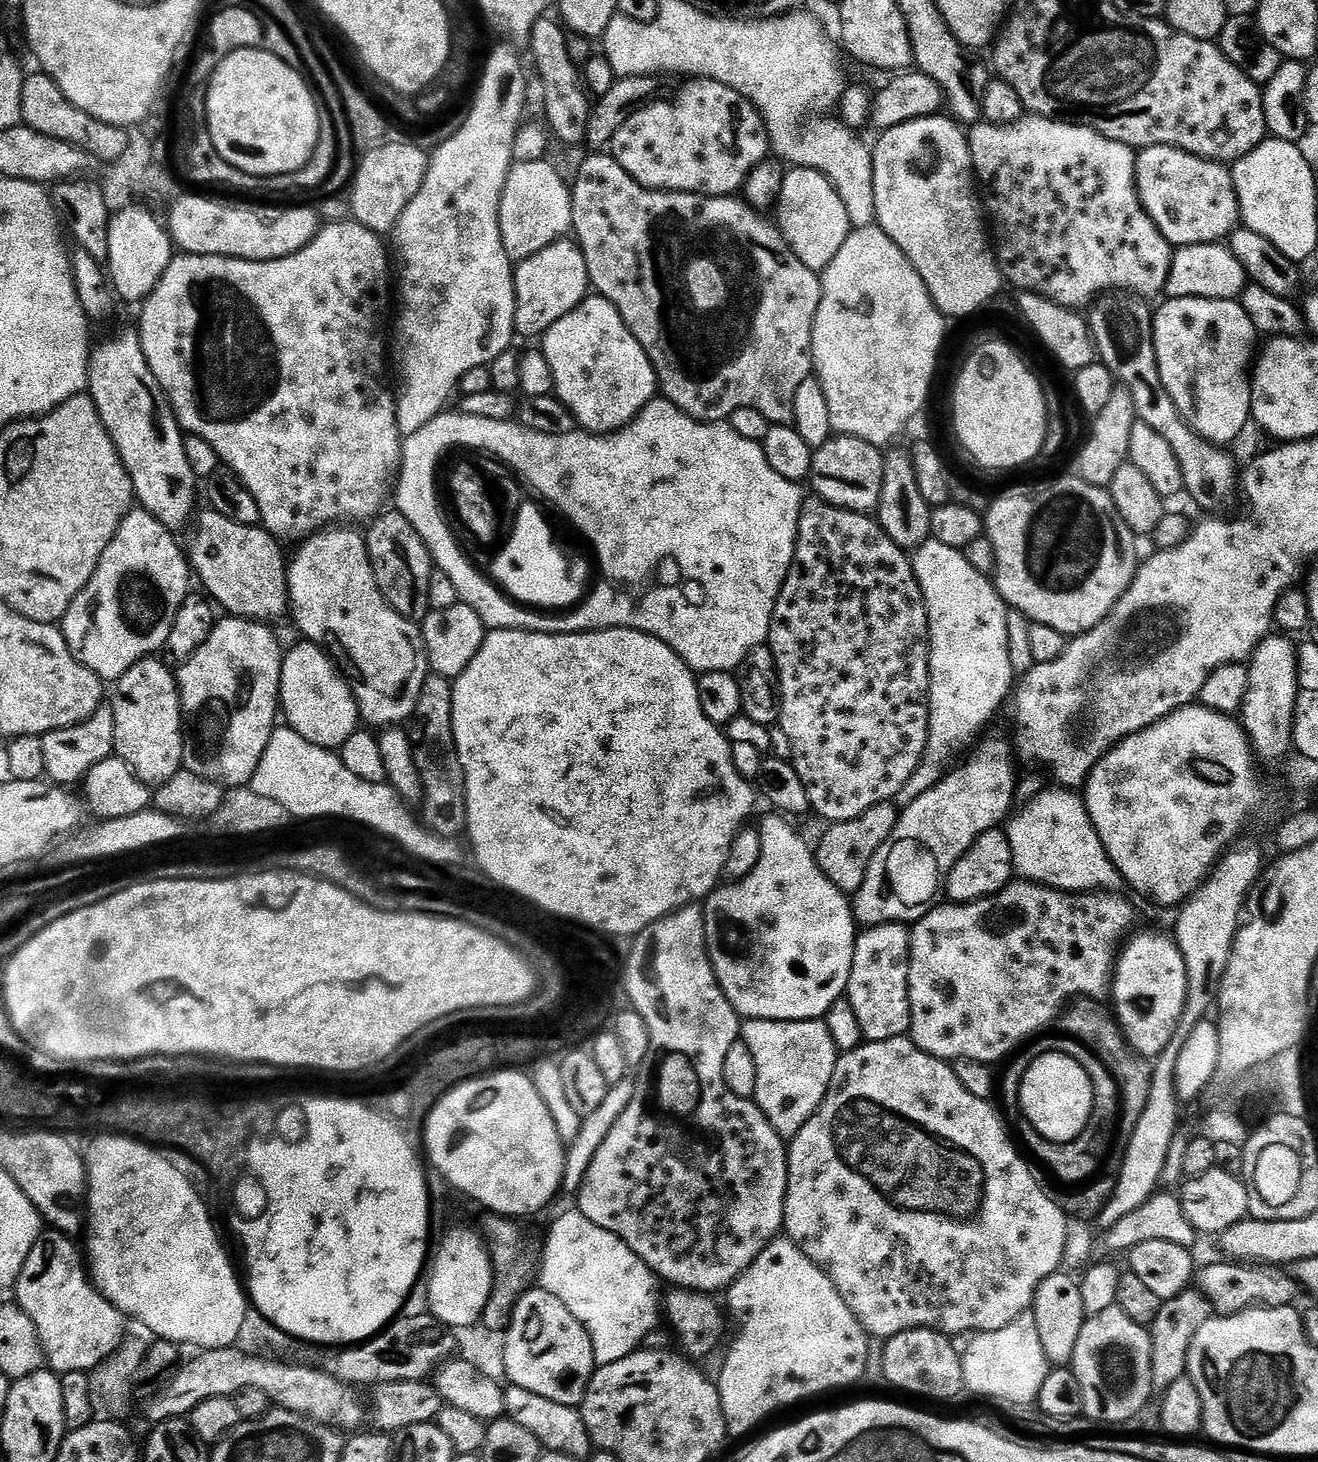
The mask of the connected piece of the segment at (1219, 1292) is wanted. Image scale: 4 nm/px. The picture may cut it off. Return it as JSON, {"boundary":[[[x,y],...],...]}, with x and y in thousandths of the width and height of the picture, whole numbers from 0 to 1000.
{"boundary":[[[940,863],[928,864],[917,865],[909,870],[909,880],[925,899],[936,900],[946,895],[979,895],[984,891],[983,889],[986,885],[988,886],[988,879],[980,869],[965,869]]]}

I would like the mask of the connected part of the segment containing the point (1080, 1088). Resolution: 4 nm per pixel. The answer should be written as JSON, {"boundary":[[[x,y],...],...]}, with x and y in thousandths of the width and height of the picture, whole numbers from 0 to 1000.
{"boundary":[[[795,720],[793,722],[789,722],[777,733],[777,737],[774,739],[774,758],[777,760],[776,765],[788,773],[788,776],[792,780],[798,782],[810,782],[813,780],[816,780],[824,773],[824,770],[829,764],[829,757],[830,756],[830,746],[829,745],[829,737],[826,731],[822,731],[813,722],[807,722],[804,720]]]}

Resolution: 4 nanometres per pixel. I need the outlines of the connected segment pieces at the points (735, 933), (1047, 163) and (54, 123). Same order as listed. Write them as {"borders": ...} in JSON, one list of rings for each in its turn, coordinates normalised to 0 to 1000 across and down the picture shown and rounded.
{"borders":[[[[585,557],[575,564],[575,568],[578,573],[578,587],[575,587],[575,592],[572,592],[572,595],[565,602],[550,604],[544,607],[543,609],[539,610],[533,616],[534,638],[537,645],[537,654],[540,657],[540,663],[543,664],[546,676],[549,678],[551,683],[558,689],[562,696],[568,698],[624,698],[628,694],[630,688],[633,688],[633,685],[638,684],[643,679],[649,649],[651,630],[644,614],[637,610],[636,606],[633,606],[633,603],[630,603],[630,601],[627,601],[627,598],[624,598],[624,595],[619,592],[619,586],[615,577],[613,580],[612,576],[597,564],[598,561],[594,557]]],[[[780,78],[776,82],[766,86],[754,86],[749,83],[739,85],[734,91],[734,97],[737,99],[737,117],[745,129],[746,142],[751,148],[751,159],[754,162],[754,172],[759,189],[764,194],[766,192],[774,200],[786,200],[789,202],[797,204],[797,207],[814,212],[828,209],[830,204],[841,198],[852,198],[866,204],[875,204],[874,202],[877,202],[879,203],[886,192],[891,168],[880,159],[877,153],[871,148],[871,145],[865,137],[862,129],[863,105],[857,100],[845,97],[829,88],[822,88],[818,83],[807,85],[807,83],[804,81]]],[[[33,48],[19,51],[17,59],[16,81],[17,87],[29,89],[29,92],[35,92],[35,94],[41,94],[44,97],[50,97],[57,101],[61,101],[64,105],[70,107],[71,110],[80,109],[80,113],[85,113],[93,107],[96,103],[97,90],[96,88],[83,86],[80,83],[74,83],[65,75],[59,75],[50,64]]]]}

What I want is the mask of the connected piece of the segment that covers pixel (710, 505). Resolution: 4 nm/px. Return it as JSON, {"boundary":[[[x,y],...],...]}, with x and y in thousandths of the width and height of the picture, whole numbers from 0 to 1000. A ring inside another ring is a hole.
{"boundary":[[[498,272],[494,274],[474,293],[461,297],[450,297],[442,294],[438,294],[432,297],[408,297],[408,294],[402,294],[397,290],[388,287],[360,286],[357,284],[350,284],[347,280],[338,280],[329,286],[325,290],[320,291],[320,294],[317,294],[317,297],[311,297],[308,300],[308,306],[306,307],[302,321],[302,330],[299,334],[299,342],[300,339],[300,347],[311,357],[311,360],[314,360],[314,363],[317,363],[320,371],[323,371],[325,378],[328,380],[329,386],[333,391],[338,393],[338,395],[341,395],[341,398],[344,398],[344,404],[347,404],[349,412],[357,415],[357,417],[360,417],[360,420],[363,420],[363,423],[366,423],[368,430],[395,430],[397,432],[420,432],[421,435],[426,435],[433,432],[456,432],[458,430],[480,430],[505,439],[529,461],[533,460],[558,460],[561,453],[566,450],[566,447],[569,447],[569,445],[577,443],[584,434],[587,415],[590,412],[590,406],[596,398],[601,382],[604,378],[607,350],[610,348],[612,341],[612,337],[607,334],[609,333],[605,329],[593,327],[593,324],[590,324],[584,319],[584,316],[581,316],[579,303],[569,300],[563,300],[563,297],[560,297],[555,293],[555,289],[527,287],[507,274]],[[342,306],[360,308],[362,310],[369,311],[379,315],[380,317],[388,321],[400,333],[401,331],[408,339],[414,339],[426,352],[431,353],[432,357],[452,374],[452,380],[455,382],[454,391],[461,396],[461,399],[455,399],[453,402],[451,400],[445,410],[439,415],[435,415],[427,420],[420,420],[416,417],[404,417],[403,415],[392,413],[391,410],[383,407],[368,392],[367,395],[352,381],[353,376],[351,374],[350,370],[346,369],[345,364],[340,359],[340,354],[335,350],[335,343],[332,339],[332,321],[338,314],[338,313],[336,313],[337,309],[341,308]]]}

